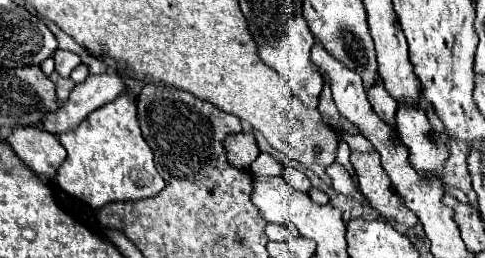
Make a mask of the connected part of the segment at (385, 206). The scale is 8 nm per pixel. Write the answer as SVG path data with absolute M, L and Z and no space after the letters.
M351 153L351 163L355 167L355 175L359 181L359 189L369 201L369 205L385 219L405 223L407 227L417 225L415 213L401 205L399 195L395 193L385 169L381 167L379 153Z

